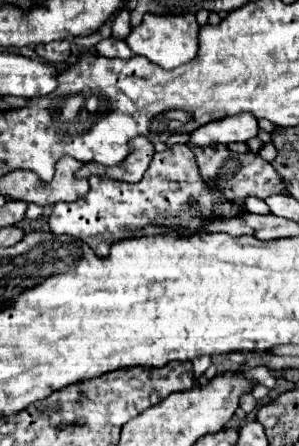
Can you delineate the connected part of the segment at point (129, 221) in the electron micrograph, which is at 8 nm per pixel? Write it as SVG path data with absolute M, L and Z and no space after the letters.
M177 144L153 156L149 170L137 184L127 184L111 180L105 176L89 178L89 192L75 202L57 202L51 208L49 228L53 234L69 234L91 246L97 256L107 256L109 248L123 240L123 236L133 236L133 232L147 226L167 228L165 234L171 236L193 236L203 232L213 220L233 218L245 214L243 206L233 206L225 202L217 190L209 190L201 182L201 172L197 170L197 160L189 144Z

